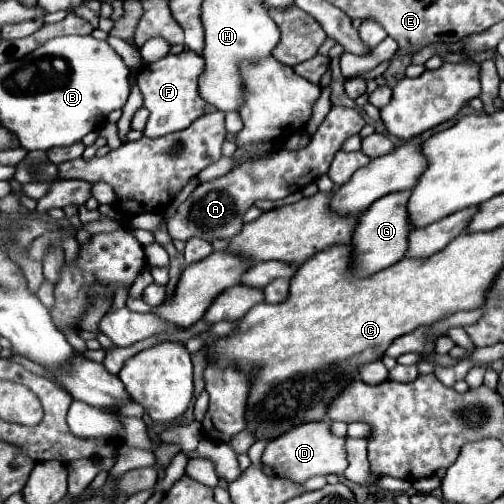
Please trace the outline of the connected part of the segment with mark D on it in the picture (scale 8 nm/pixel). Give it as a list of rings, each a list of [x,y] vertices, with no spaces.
[[[304,423],[280,435],[278,439],[270,441],[262,453],[262,463],[272,467],[276,475],[284,475],[294,483],[304,483],[314,475],[330,475],[330,473],[342,475],[344,469],[348,467],[344,439],[334,437],[330,433],[328,423]]]

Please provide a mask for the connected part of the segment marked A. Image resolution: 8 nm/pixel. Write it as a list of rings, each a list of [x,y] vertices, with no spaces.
[[[332,107],[318,131],[310,137],[310,143],[302,149],[290,151],[290,149],[280,149],[270,153],[268,157],[262,159],[250,159],[240,163],[236,169],[230,173],[200,183],[194,193],[178,205],[176,213],[166,219],[166,227],[172,239],[190,239],[190,237],[200,237],[206,241],[214,239],[230,239],[234,237],[242,223],[242,215],[246,209],[256,201],[256,199],[284,199],[290,193],[302,191],[308,183],[316,181],[320,175],[324,175],[334,159],[334,155],[340,151],[342,143],[360,133],[360,129],[366,125],[364,117],[360,111],[350,109],[350,107]]]

